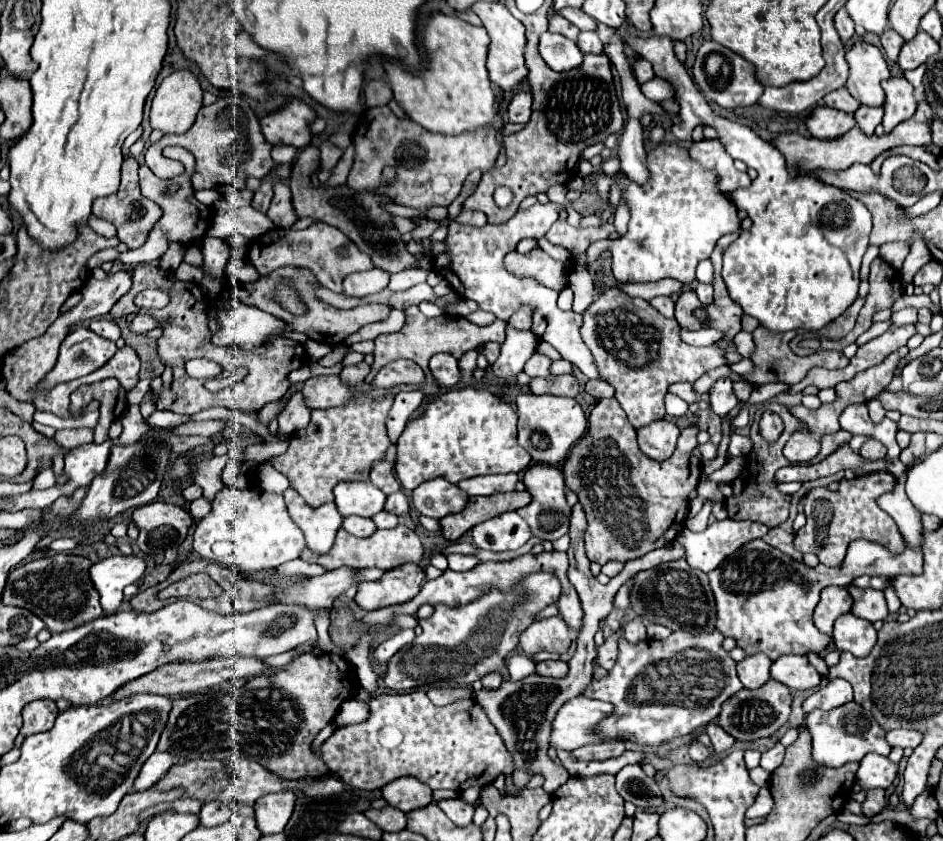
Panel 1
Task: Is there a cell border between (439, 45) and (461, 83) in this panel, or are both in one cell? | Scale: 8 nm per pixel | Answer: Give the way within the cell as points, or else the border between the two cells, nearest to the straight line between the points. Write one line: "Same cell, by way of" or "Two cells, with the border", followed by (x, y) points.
Same cell, by way of (452, 63)

